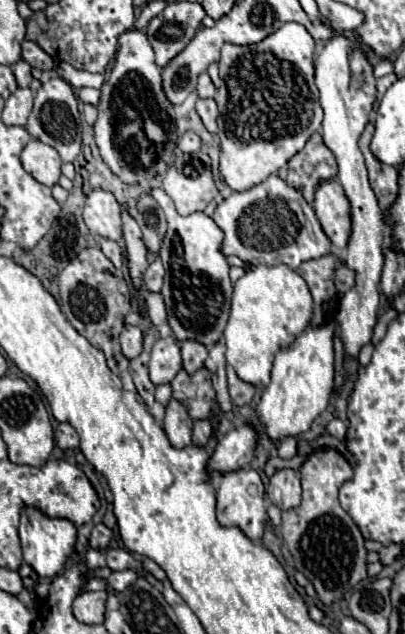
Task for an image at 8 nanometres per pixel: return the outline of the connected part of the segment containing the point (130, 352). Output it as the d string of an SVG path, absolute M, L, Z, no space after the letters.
M125 325L121 331L121 349L127 359L135 359L143 351L143 333L135 325Z

